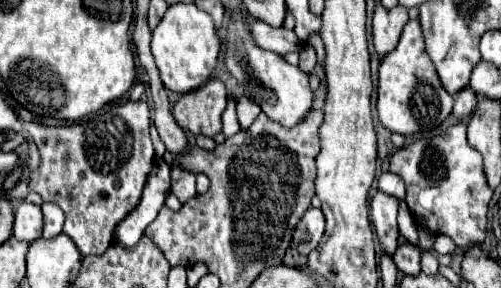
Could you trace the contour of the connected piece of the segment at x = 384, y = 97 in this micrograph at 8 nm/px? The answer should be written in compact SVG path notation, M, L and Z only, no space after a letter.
M409 21L401 33L399 45L387 53L379 67L377 111L381 123L401 135L429 131L441 125L453 111L453 97L443 89L437 71L425 51L425 39L419 21Z

